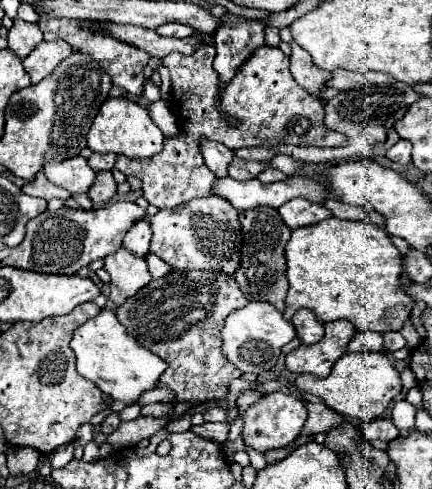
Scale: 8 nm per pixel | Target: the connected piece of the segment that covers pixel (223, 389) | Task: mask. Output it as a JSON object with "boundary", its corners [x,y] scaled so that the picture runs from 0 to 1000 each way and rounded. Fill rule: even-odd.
{"boundary":[[[396,554],[373,571],[340,579],[322,599],[299,607],[266,632],[275,661],[294,681],[336,714],[359,722],[387,742],[368,775],[368,791],[391,791],[405,804],[396,824],[350,824],[326,836],[326,849],[377,853],[410,824],[475,824],[525,808],[525,791],[563,763],[535,746],[512,718],[512,673],[521,648],[553,628],[572,624],[544,566],[507,554]]]}

